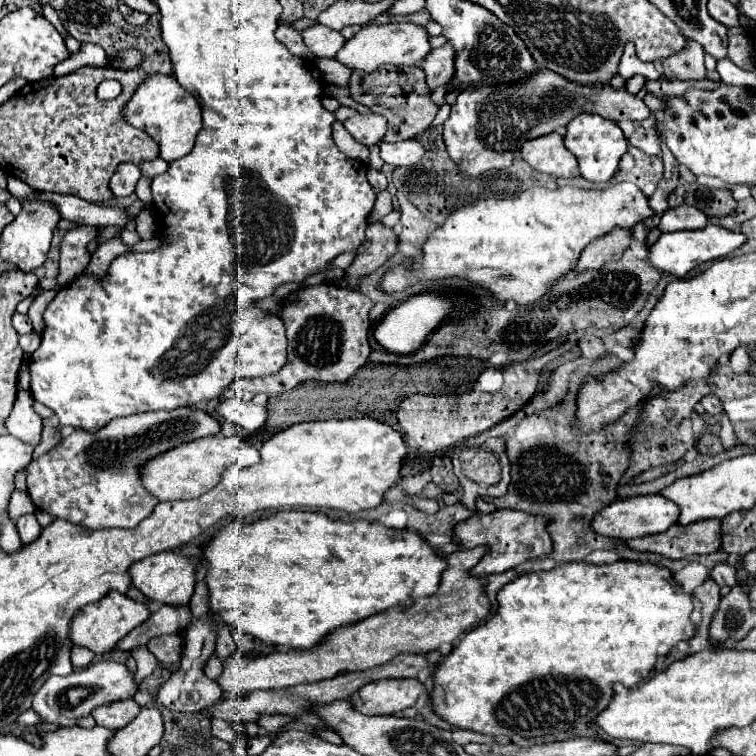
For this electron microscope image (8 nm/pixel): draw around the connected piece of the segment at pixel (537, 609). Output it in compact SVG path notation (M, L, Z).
M619 560L619 562L603 564L603 566L589 566L589 564L581 564L581 562L571 562L571 564L563 564L563 566L557 566L547 572L541 570L541 572L523 574L499 590L497 604L499 606L497 606L495 614L489 616L489 620L485 624L467 632L459 640L459 646L455 646L449 652L449 656L437 666L437 670L433 672L433 688L431 688L433 712L439 718L443 718L445 722L449 722L455 728L463 728L463 730L471 730L471 732L479 732L479 734L489 734L489 736L537 738L537 736L565 732L571 726L591 722L613 698L611 684L621 682L623 686L631 688L637 682L645 680L651 674L651 670L657 662L657 656L669 654L669 650L677 642L689 640L695 632L695 626L689 620L689 616L693 612L693 596L689 596L681 590L681 586L675 582L673 574L667 568L657 568L651 562L637 564L637 562L629 562L629 560Z

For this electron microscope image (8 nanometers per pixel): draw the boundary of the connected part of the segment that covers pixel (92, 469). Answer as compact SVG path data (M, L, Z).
M191 408L117 418L93 434L73 430L51 452L27 466L27 492L31 494L33 504L53 518L63 518L91 530L113 526L135 528L157 504L157 498L153 500L139 482L141 464L173 446L201 436L213 436L219 430L221 426L215 418L203 410L195 412Z

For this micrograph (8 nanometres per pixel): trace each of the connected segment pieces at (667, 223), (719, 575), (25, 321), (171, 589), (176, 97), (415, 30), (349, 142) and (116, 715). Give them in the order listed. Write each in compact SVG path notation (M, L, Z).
M677 206L677 208L669 208L663 212L661 216L661 232L675 232L675 230L699 230L705 228L709 222L709 218L693 208L693 206Z
M717 564L711 572L711 578L719 584L719 586L735 586L737 578L735 578L735 568L729 564Z
M15 312L15 314L13 314L13 328L15 328L19 334L27 334L27 332L31 332L31 330L33 330L29 316L19 314L19 312Z
M175 552L153 554L149 558L143 558L143 560L135 562L129 568L133 586L137 590L141 590L149 600L169 604L169 606L189 604L191 594L193 594L193 586L195 586L195 572L197 572L197 564L193 560L189 560L189 558L185 558L185 556L175 554Z
M147 74L147 78L137 86L133 98L125 108L125 120L135 128L145 130L159 146L161 158L165 162L173 162L185 154L195 144L195 136L201 130L201 106L173 76L167 74Z
M389 22L389 24L367 24L359 30L359 34L345 42L345 46L337 52L337 60L349 68L357 68L363 72L373 72L385 64L405 64L415 66L425 60L429 54L429 34L425 26L413 22Z
M335 122L335 124L333 124L333 138L335 138L337 148L339 148L345 156L355 158L355 160L361 160L361 162L369 162L369 149L353 139L349 132L343 128L341 122Z
M127 698L121 702L113 702L113 704L95 708L91 712L91 716L95 718L97 726L103 726L103 728L109 728L115 732L115 730L127 726L131 720L135 720L139 710L141 710L141 706L133 698Z

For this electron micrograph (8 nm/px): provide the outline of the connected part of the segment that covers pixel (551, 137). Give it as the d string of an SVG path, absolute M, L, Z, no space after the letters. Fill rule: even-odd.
M557 132L525 140L521 156L537 172L545 172L555 178L569 178L577 170L575 156L563 148L563 138Z

